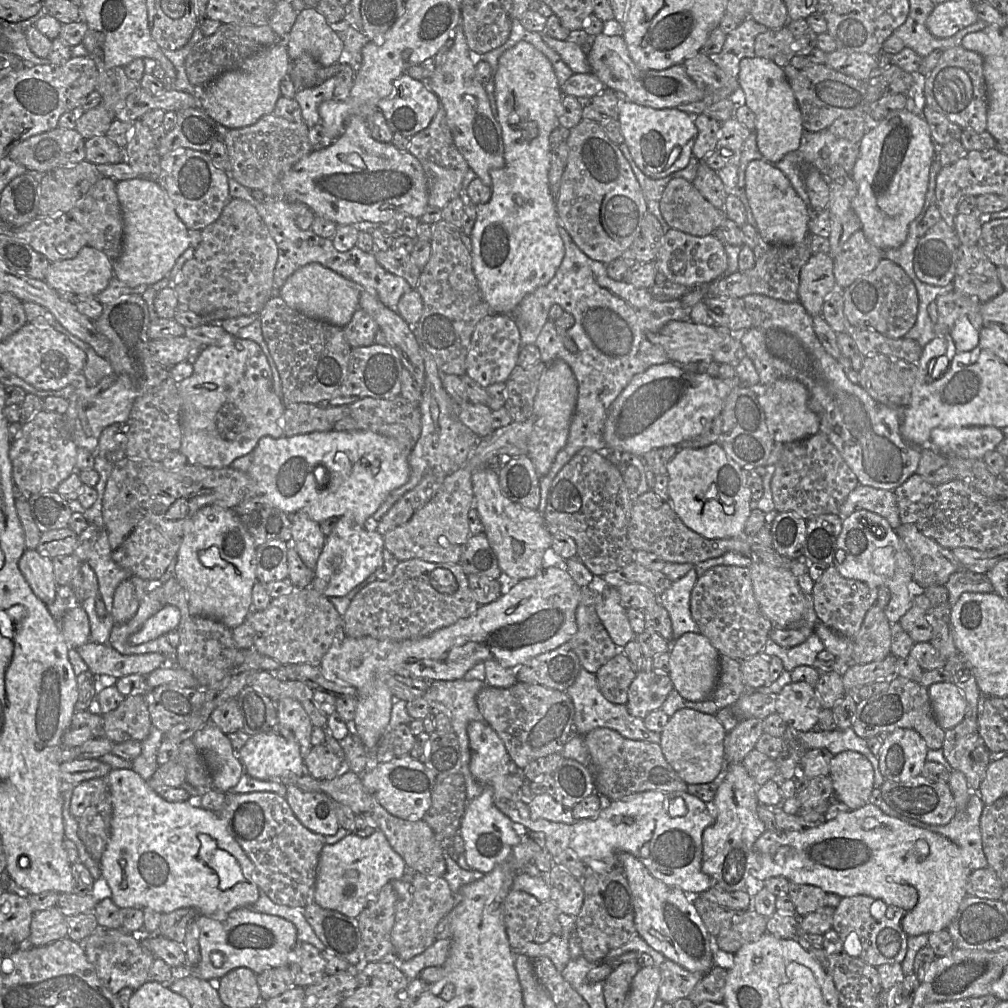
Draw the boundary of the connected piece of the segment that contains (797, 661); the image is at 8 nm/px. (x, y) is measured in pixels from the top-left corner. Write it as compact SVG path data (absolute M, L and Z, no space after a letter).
M813 632L803 643L790 648L781 647L769 638L761 654L765 657L779 657L784 670L791 672L797 666L813 666L817 654L823 649L825 649L823 642Z

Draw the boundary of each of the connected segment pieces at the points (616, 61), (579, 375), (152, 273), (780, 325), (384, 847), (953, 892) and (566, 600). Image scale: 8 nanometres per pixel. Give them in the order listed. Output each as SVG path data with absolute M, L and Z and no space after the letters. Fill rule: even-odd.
M601 33L591 37L586 50L592 73L607 88L621 92L631 102L654 109L669 109L701 101L707 96L707 93L691 80L682 64L661 71L640 69L632 60L622 36Z
M560 224L558 230L564 257L555 275L546 285L525 296L511 314L520 332L521 347L535 344L541 361L547 365L556 360L566 362L578 383L577 403L566 446L556 455L548 474L540 478L539 512L545 508L552 480L576 453L583 448L615 453L607 448L603 437L611 405L635 375L653 365L670 362L664 348L652 343L647 335L657 333L670 321L689 321L690 315L690 308L684 307L680 299L659 301L648 289L611 279L604 263L585 255ZM555 304L574 317L574 324L567 333L577 346L576 353L565 348L555 325L548 322L549 310Z
M135 178L120 181L116 184L116 191L122 211L124 239L121 254L113 262L114 276L131 288L152 285L167 277L177 259L191 246L189 229L176 213L167 191L156 180Z
M761 294L743 297L749 308L759 309L765 314L764 321L757 327L732 331L740 340L746 357L752 362L760 384L770 384L779 378L801 382L808 391L808 407L819 417L819 432L825 434L837 448L849 468L862 485L895 490L910 476L917 473L921 452L903 438L899 410L876 401L863 387L852 382L837 359L822 346L813 328L813 317L799 302L784 302Z
M380 829L369 837L350 832L335 844L325 844L322 848L313 900L323 908L357 918L383 886L400 879L407 871L404 859L391 847Z
M871 803L856 810L843 812L835 819L815 828L780 833L766 830L754 843L754 849L757 860L750 869L749 875L760 882L781 876L791 883L816 886L825 893L833 893L841 898L866 895L898 907L903 901L899 885L913 886L918 892L918 902L913 909L906 911L901 923L903 931L908 936L930 934L947 929L967 896L966 884L972 873L961 849L948 838L889 816ZM775 845L788 846L791 849L782 862L774 861L771 856L771 848Z
M557 567L541 568L536 574L536 576L532 578L527 578L520 581L511 582L509 585L506 586L503 594L496 601L487 605L479 606L476 612L473 613L472 615L466 618L460 619L458 622L456 622L455 624L451 626L441 628L431 633L430 635L427 635L418 639L402 640L402 641L379 640L371 636L364 636L360 638L353 638L353 637L346 636L345 638L343 638L339 642L336 642L333 646L329 648L329 650L322 657L321 664L319 665L319 667L321 668L322 673L324 675L325 675L325 672L328 672L328 674L333 674L334 676L336 676L338 680L336 680L335 682L338 682L341 685L351 685L354 688L356 688L357 707L356 707L355 718L352 722L351 727L354 730L354 733L356 733L356 735L362 741L364 746L367 748L367 750L374 751L378 741L380 740L382 735L388 730L388 725L391 718L392 705L395 700L393 694L391 693L390 689L388 688L386 684L386 675L388 675L389 673L394 673L394 674L398 674L404 677L424 679L428 682L434 681L434 680L440 680L440 681L458 680L458 679L464 679L465 674L472 667L474 667L476 664L483 663L486 660L495 660L504 668L516 670L520 665L524 664L528 660L538 655L554 650L557 647L561 646L562 644L569 642L571 640L571 638L577 632L576 609L580 601L581 592L582 592L582 588L580 588L575 583L571 575L566 571L565 568L557 568Z

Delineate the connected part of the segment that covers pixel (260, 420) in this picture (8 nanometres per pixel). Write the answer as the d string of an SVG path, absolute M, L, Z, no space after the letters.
M233 337L233 341L225 345L202 347L194 361L192 375L178 384L182 429L179 451L191 465L229 467L236 458L252 452L262 437L284 436L282 416L286 407L274 392L272 372L264 352L252 340Z

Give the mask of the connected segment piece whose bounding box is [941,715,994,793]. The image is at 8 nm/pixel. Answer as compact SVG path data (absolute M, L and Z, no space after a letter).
M965 715L957 726L945 731L944 756L953 769L965 775L972 793L976 793L994 758L979 734L977 721Z

